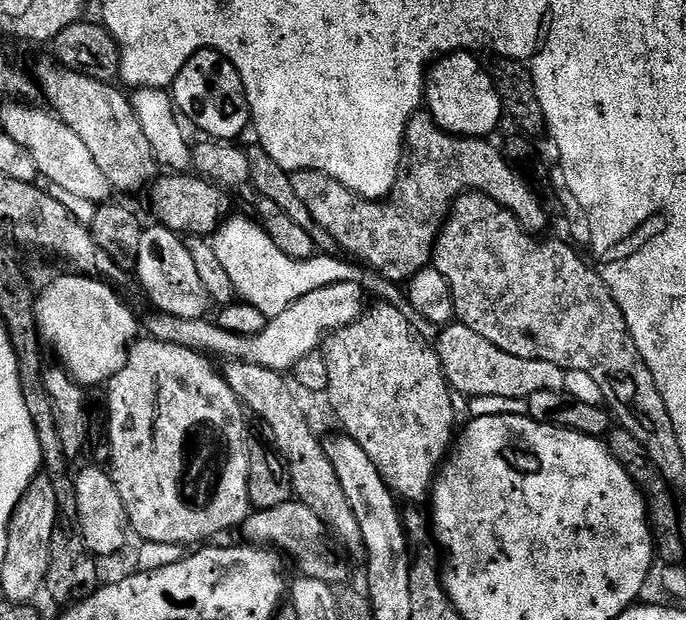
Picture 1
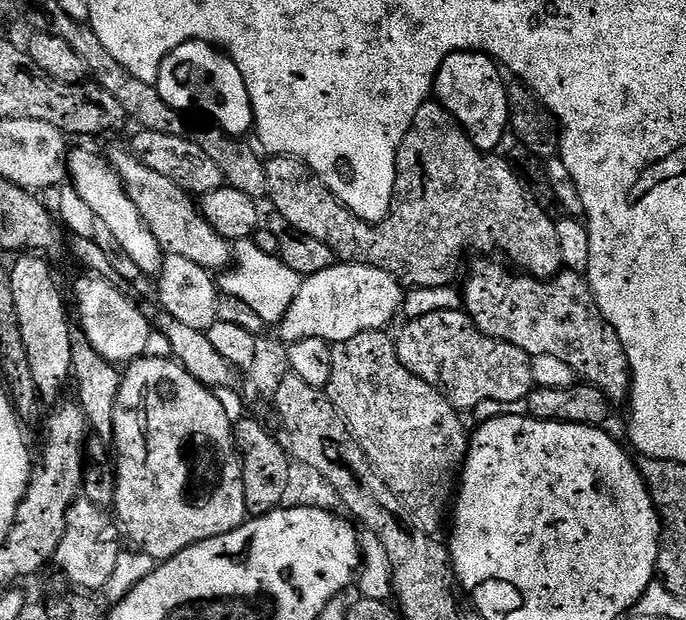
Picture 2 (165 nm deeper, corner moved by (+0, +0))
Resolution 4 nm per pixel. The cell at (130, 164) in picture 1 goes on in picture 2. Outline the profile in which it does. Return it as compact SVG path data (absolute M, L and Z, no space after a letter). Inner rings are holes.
M127 147L114 149L112 156L110 155L110 163L122 178L131 201L138 206L138 212L142 214L148 229L154 234L154 238L158 238L167 255L190 258L190 262L198 262L198 266L209 270L224 270L233 263L233 245L223 240L214 226L206 222L193 193L182 190L182 186L178 186L170 178L162 178L162 174L150 170L150 166L146 166Z

